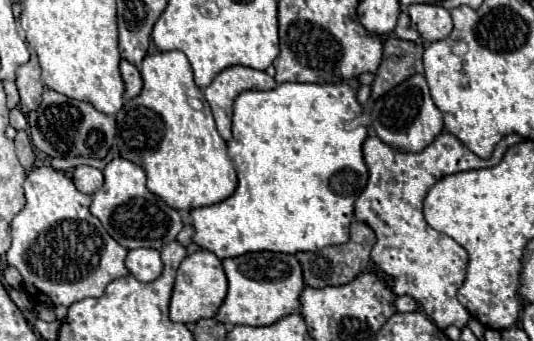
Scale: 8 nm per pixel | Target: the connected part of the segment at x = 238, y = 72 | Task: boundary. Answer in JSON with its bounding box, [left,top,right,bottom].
[204,65,276,141]

